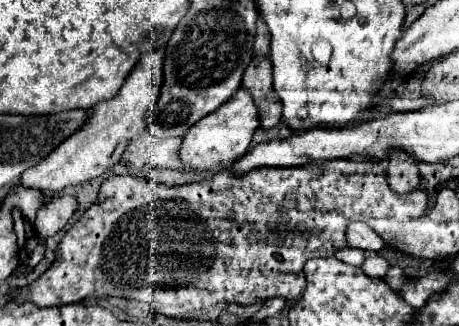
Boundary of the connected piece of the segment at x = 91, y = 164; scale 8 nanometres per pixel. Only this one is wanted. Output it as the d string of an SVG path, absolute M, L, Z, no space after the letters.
M162 50L150 52L142 60L138 60L138 64L126 78L126 82L120 88L120 92L116 94L116 98L98 102L94 106L92 118L88 120L84 130L80 130L80 134L74 134L72 138L68 138L68 142L64 142L64 146L58 146L40 164L28 168L20 176L16 186L36 188L40 192L58 194L62 188L66 188L70 184L80 184L84 180L92 180L96 176L102 176L108 168L112 168L120 160L128 142L136 134L140 134L140 128L144 126L144 116L146 116L148 108L158 100L160 82L162 82L162 60L164 60Z

